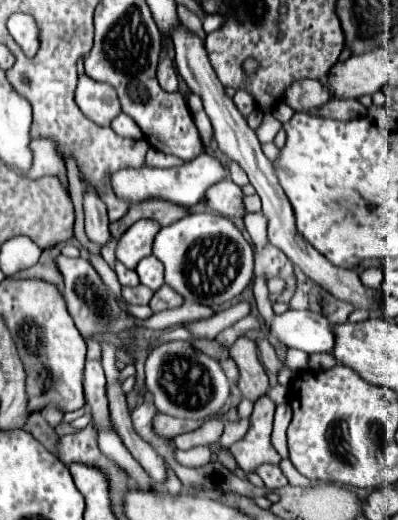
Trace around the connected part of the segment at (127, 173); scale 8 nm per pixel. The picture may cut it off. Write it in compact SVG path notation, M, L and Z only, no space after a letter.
M201 154L195 160L181 166L181 178L179 178L179 168L169 168L169 170L149 168L149 166L123 168L123 170L117 170L111 174L111 188L113 188L115 196L119 200L125 200L129 206L159 198L159 200L167 200L167 202L183 206L183 208L191 208L205 196L209 186L213 186L215 182L219 182L227 176L229 176L227 168L217 158L213 158L209 154Z

